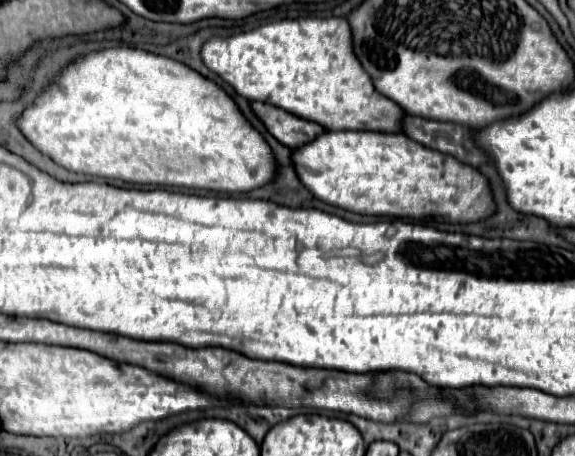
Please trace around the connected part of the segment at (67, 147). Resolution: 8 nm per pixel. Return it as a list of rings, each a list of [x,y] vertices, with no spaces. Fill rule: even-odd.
[[[111,48],[111,50],[101,50],[101,52],[91,52],[85,54],[83,58],[79,58],[75,64],[71,64],[69,68],[63,70],[63,74],[57,78],[57,82],[49,84],[47,92],[41,94],[31,108],[27,108],[23,112],[23,116],[19,118],[21,132],[25,134],[25,138],[29,138],[43,154],[47,154],[49,158],[55,158],[57,164],[61,164],[67,170],[79,172],[79,174],[89,174],[89,176],[101,176],[101,178],[117,178],[123,182],[133,182],[133,184],[155,184],[155,186],[179,186],[179,188],[191,188],[191,190],[211,190],[211,192],[251,192],[255,188],[267,186],[277,178],[277,160],[275,154],[271,150],[271,146],[267,144],[267,140],[261,136],[261,132],[257,132],[249,120],[241,114],[239,106],[235,104],[235,100],[223,90],[219,88],[213,80],[203,78],[199,72],[191,70],[189,66],[165,58],[165,56],[157,56],[145,50],[137,50],[137,48]]]

